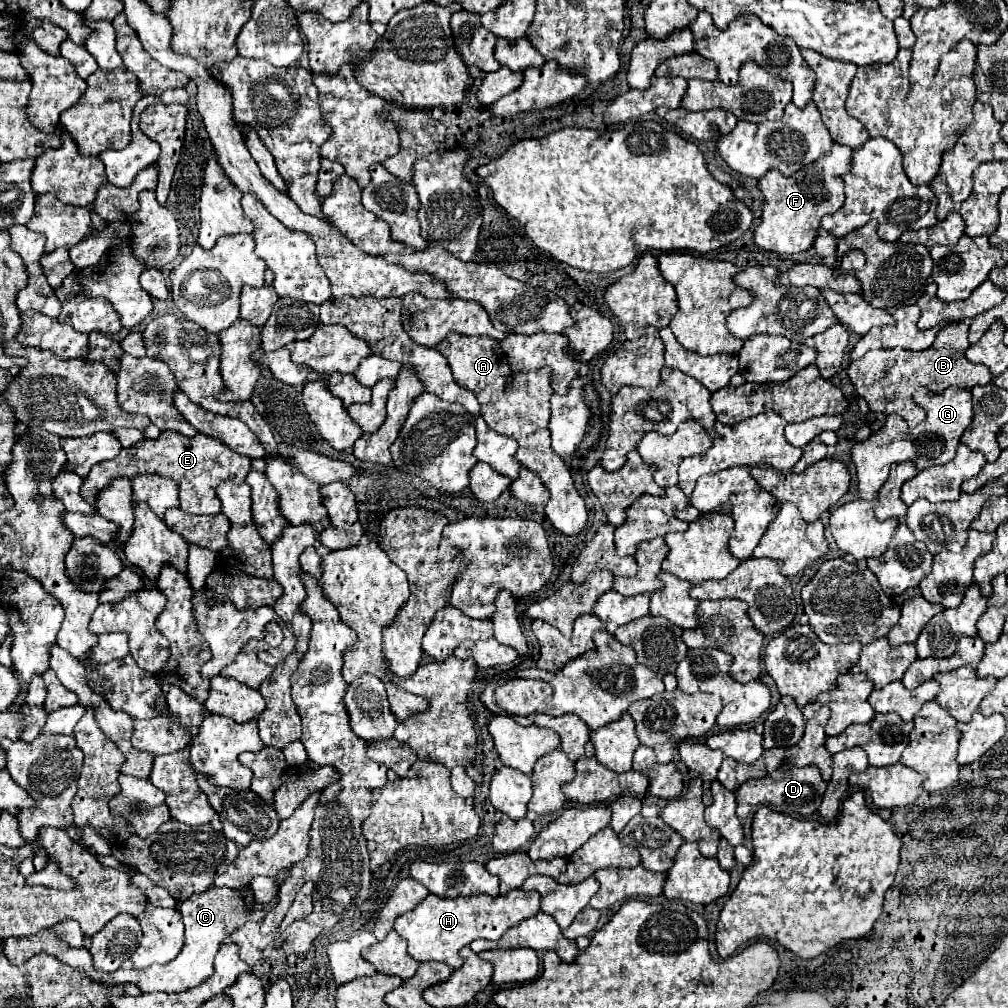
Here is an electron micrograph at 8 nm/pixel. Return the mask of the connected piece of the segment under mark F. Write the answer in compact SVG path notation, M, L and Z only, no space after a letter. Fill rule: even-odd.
M835 143L833 151L827 157L811 163L809 167L797 171L791 177L785 177L775 169L767 171L757 181L757 189L763 193L763 215L753 235L755 245L773 251L777 255L793 255L807 251L813 245L821 217L841 209L845 201L843 175L849 169L851 169L851 147Z

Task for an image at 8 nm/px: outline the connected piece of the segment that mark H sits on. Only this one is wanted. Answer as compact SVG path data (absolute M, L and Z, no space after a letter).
M515 889L507 895L491 897L491 895L469 895L457 899L443 899L433 893L419 903L409 913L403 913L395 919L395 931L407 939L409 955L423 963L423 961L441 961L447 963L451 969L459 969L463 965L459 957L459 949L469 945L473 939L499 939L509 927L517 925L521 919L539 913L539 893L537 891L523 891Z

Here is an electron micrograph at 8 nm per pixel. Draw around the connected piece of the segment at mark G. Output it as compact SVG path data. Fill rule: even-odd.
M917 387L917 405L921 405L927 411L927 417L917 427L909 427L905 419L899 415L887 415L883 427L879 431L873 431L867 441L861 441L859 445L853 445L851 449L851 461L857 471L857 497L871 501L877 499L879 489L887 481L891 463L911 461L919 471L931 467L931 465L945 465L949 463L959 445L959 437L967 429L973 417L973 405L971 405L971 391L959 389L959 387L947 387L945 391L933 393L925 387Z

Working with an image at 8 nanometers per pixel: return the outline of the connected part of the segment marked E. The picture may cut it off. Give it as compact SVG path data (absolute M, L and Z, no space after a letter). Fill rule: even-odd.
M163 431L159 439L143 439L135 443L135 447L127 447L127 449L123 447L115 459L97 463L83 479L81 495L83 499L87 499L87 503L93 503L93 509L97 509L95 495L99 495L99 491L107 487L107 483L111 483L115 475L127 475L127 479L133 479L143 471L155 471L157 475L175 479L175 483L179 485L179 503L185 513L215 515L221 511L221 501L217 499L215 493L217 485L221 481L243 483L249 469L251 469L251 459L247 459L247 455L239 455L231 451L219 439L211 439L203 433L197 433L193 439L185 439L175 431Z

